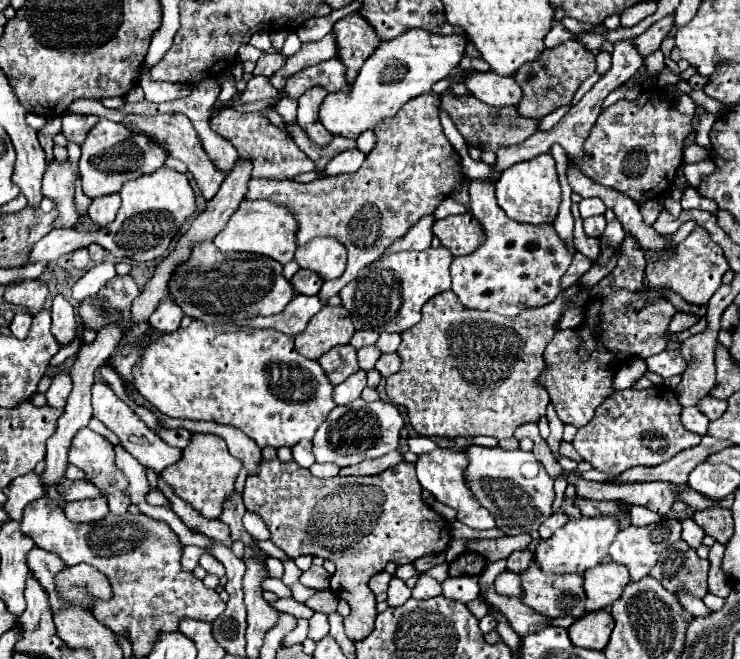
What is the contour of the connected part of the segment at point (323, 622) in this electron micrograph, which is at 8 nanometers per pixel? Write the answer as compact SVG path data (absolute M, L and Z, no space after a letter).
M315 613L309 620L308 637L315 642L320 641L329 633L330 625L328 616L323 613Z

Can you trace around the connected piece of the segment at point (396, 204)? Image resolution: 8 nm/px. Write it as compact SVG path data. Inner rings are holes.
M434 92L416 96L408 100L400 112L392 116L392 120L376 124L376 146L366 154L358 172L322 176L308 184L268 178L254 178L248 182L248 200L272 200L276 204L284 204L292 212L298 224L298 244L330 236L346 246L346 272L340 278L322 284L322 300L338 294L364 266L376 262L396 238L404 236L416 220L432 214L436 206L450 196L454 186L464 180L460 156L442 132L438 108L428 104L428 100L440 100L440 96Z

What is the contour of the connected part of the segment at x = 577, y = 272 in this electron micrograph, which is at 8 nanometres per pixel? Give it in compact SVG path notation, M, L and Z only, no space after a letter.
M576 252L576 258L572 260L572 264L570 264L570 268L568 268L568 272L564 274L564 280L562 280L562 290L566 290L566 288L570 288L588 268L592 266L592 260L588 260L586 256L580 256L580 252Z

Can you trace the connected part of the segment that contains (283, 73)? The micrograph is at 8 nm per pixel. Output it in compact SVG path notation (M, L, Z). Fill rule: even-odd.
M326 34L322 40L318 42L304 42L300 52L296 52L296 56L290 56L286 60L286 64L270 78L270 82L278 88L278 92L282 92L282 86L286 82L288 76L308 68L308 66L314 66L322 60L328 60L328 58L334 58L338 54L338 48L336 48L336 38L334 34Z

